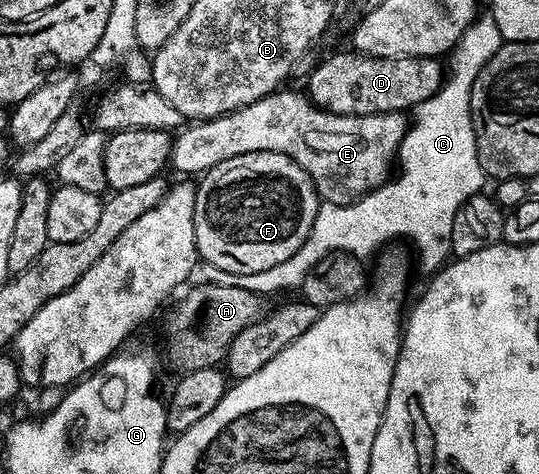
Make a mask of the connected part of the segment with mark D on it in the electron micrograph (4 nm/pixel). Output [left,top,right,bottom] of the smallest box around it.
[306,52,444,114]

